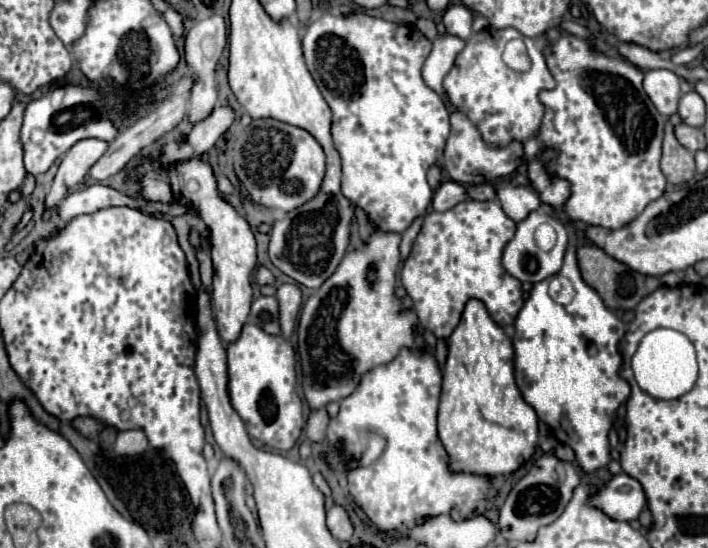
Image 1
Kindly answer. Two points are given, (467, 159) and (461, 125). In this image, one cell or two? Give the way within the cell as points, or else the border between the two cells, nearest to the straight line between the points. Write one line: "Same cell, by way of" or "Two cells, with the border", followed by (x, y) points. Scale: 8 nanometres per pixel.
Same cell, by way of (468, 130)

